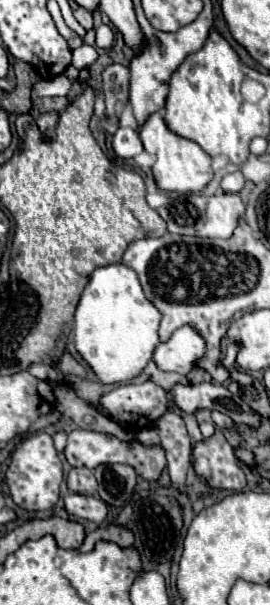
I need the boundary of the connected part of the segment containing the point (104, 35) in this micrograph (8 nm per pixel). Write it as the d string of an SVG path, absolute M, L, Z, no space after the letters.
M100 25L96 29L96 45L108 49L112 45L112 41L114 41L114 33L110 31L110 27L108 25Z

